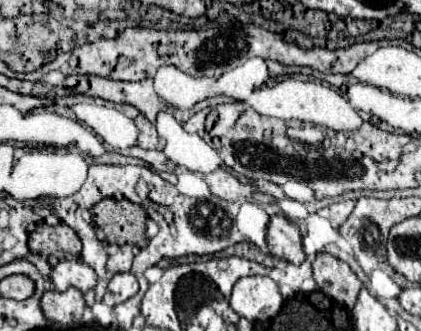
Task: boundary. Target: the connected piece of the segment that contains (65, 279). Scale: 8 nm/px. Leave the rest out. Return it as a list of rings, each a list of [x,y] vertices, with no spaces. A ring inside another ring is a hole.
[[[63,259],[51,269],[51,283],[55,285],[57,291],[67,291],[69,287],[77,287],[79,291],[87,293],[89,289],[95,287],[97,275],[83,261],[67,261],[67,259]]]

